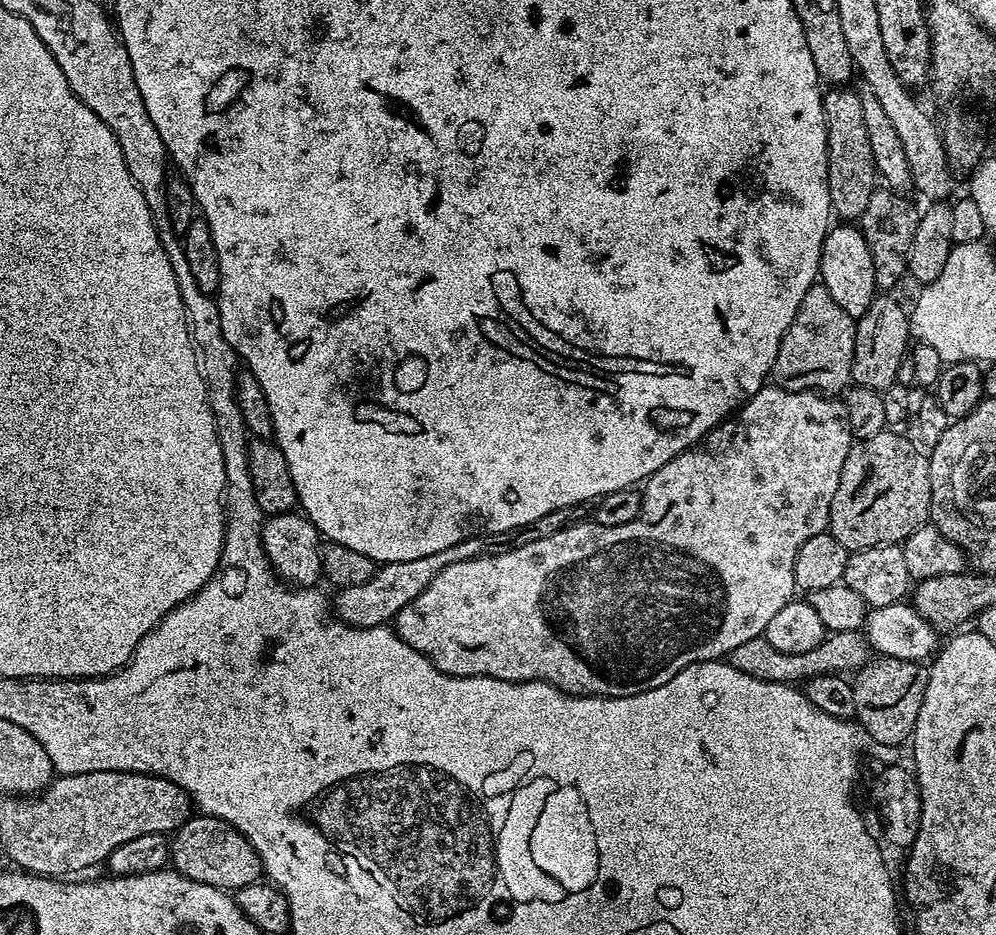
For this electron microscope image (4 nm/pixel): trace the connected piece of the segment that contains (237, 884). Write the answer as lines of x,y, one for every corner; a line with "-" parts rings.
203,814
193,815
176,829
170,846
171,842
171,867
192,880
215,888
235,890
250,886
261,879
262,865
259,854
249,840
225,820

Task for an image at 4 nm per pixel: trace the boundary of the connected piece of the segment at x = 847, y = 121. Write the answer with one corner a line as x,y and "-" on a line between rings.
832,86
823,93
824,121
828,131
828,201
832,203
832,212
840,215
839,219
844,222
859,221
874,190
873,159
860,92
850,89
848,86

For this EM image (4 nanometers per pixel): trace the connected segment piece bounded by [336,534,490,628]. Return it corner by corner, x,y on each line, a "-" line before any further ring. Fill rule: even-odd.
477,534
467,540
458,542
453,548
442,550
438,554
430,554
422,558
414,558
406,562
380,564
372,577
362,586
344,586
336,596
336,612
345,625
354,628
379,628
395,621
405,606
414,600
430,584
434,574
438,574
446,566
458,560
469,560
474,556
483,556
489,551
489,537

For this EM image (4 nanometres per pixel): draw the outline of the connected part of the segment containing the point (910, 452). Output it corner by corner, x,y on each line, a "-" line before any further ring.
885,430
877,436
865,435
864,441
853,443
846,454
846,462
838,478
838,490
834,490
834,498
830,502
827,531
852,552
883,544
900,544
919,524
929,519
932,511
928,456
911,439
908,441
896,432
899,431

